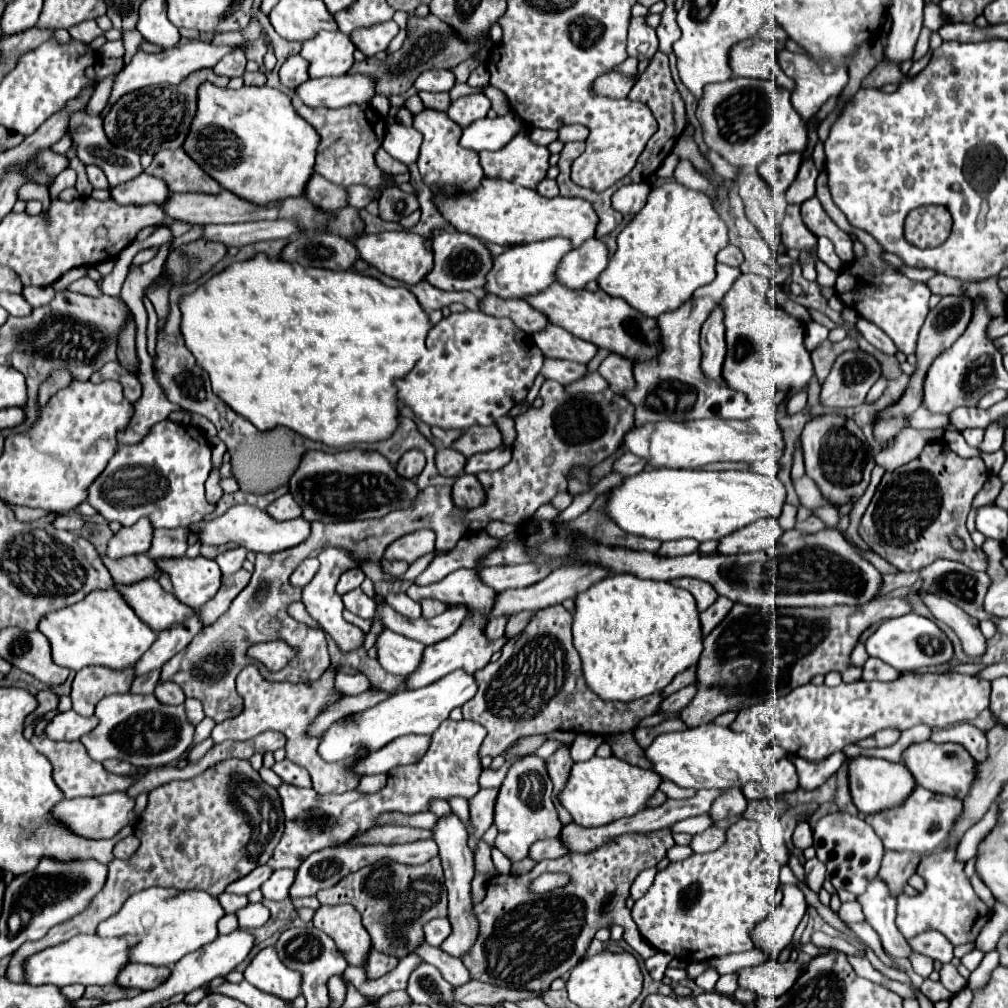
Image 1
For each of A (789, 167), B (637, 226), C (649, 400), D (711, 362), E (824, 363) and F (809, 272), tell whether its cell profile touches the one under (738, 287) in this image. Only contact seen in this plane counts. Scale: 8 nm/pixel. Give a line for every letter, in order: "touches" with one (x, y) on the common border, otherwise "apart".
A: apart
B: apart
C: touches (732, 388)
D: touches (725, 339)
E: touches (811, 363)
F: apart

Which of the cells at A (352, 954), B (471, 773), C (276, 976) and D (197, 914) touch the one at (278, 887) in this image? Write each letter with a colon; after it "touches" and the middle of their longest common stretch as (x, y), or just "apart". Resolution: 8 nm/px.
A: apart
B: touches (285, 867)
C: apart
D: apart

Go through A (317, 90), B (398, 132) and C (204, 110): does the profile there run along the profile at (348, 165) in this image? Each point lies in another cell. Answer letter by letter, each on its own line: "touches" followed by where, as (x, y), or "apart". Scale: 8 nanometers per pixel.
A: touches (333, 107)
B: touches (384, 134)
C: touches (316, 131)

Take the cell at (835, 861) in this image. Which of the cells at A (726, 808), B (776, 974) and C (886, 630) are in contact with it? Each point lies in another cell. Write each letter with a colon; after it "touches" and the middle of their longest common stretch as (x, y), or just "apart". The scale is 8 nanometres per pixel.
A: apart
B: apart
C: apart

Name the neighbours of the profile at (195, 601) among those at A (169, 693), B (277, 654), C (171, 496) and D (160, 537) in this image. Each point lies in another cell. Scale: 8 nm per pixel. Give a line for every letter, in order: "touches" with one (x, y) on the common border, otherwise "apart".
A: apart
B: apart
C: apart
D: touches (169, 557)

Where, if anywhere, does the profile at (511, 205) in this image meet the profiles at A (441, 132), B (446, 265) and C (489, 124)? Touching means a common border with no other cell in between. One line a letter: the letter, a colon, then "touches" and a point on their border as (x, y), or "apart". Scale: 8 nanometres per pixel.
A: touches (459, 192)
B: touches (469, 234)
C: apart

